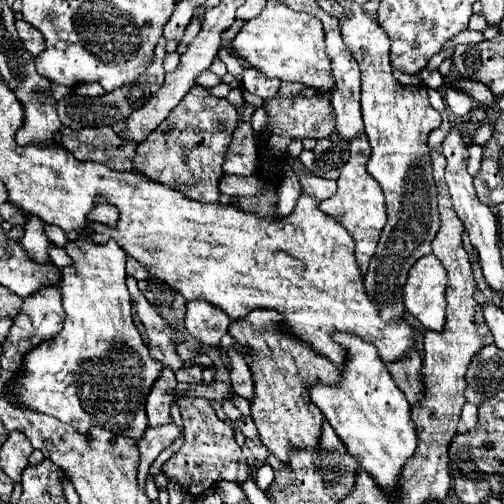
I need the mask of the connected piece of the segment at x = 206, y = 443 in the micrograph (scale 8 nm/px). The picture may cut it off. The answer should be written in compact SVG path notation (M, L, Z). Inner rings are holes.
M180 397L178 407L184 421L186 441L182 449L162 467L168 479L176 481L180 487L186 487L186 481L208 481L210 485L214 485L224 479L240 485L250 475L246 457L242 455L242 449L238 447L232 429L216 417L210 401L202 397Z

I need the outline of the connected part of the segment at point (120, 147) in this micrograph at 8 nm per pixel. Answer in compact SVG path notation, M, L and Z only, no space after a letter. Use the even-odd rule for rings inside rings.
M86 127L82 131L64 129L60 135L60 145L70 151L78 161L96 161L118 171L132 171L132 155L136 155L136 143L122 141L112 131L112 127Z

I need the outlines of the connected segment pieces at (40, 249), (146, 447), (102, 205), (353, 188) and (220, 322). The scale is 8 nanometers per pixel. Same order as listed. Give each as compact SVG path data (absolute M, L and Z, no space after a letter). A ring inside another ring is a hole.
M32 213L26 215L26 221L20 225L24 229L24 235L18 239L20 247L26 251L28 257L34 257L38 259L38 263L46 265L50 261L50 255L48 255L48 247L52 247L54 243L46 237L44 233L44 221Z
M162 425L156 429L148 427L144 439L138 441L140 473L148 473L148 463L152 463L178 435L180 435L180 429L174 425Z
M96 199L94 209L88 215L88 221L90 223L102 223L108 227L116 227L118 225L118 209L104 199Z
M364 133L356 135L350 141L350 159L348 163L342 167L340 177L338 177L338 191L334 197L326 199L320 203L320 211L324 211L326 215L334 217L336 221L340 221L346 231L352 235L356 247L354 247L354 255L356 255L356 263L360 267L360 273L364 275L368 269L368 263L376 251L378 245L378 237L380 231L386 225L386 203L384 203L384 193L380 191L380 185L366 173L366 161L370 155L370 143L366 139Z
M194 299L186 301L186 329L192 337L208 347L218 347L224 333L228 333L230 317L216 305Z

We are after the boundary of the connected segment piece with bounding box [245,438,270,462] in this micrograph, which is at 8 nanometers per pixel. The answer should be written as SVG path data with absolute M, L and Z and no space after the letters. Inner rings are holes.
M249 438L245 439L245 444L250 448L252 451L253 455L255 456L256 459L266 462L267 458L269 457L269 451L264 445L261 443L258 443L256 441L253 441Z

